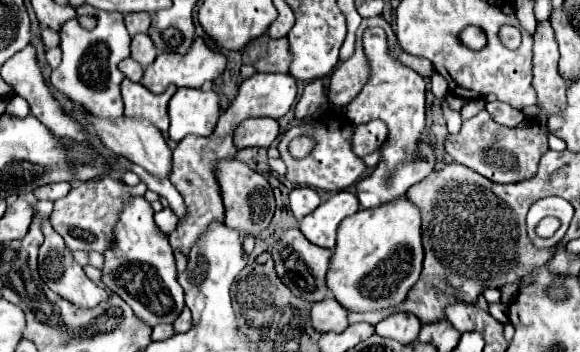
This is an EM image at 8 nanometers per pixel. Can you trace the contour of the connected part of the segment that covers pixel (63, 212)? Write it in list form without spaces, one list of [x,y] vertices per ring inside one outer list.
[[[102,178],[98,182],[82,182],[78,188],[72,188],[68,196],[60,198],[54,202],[54,212],[50,216],[52,228],[64,238],[66,246],[76,252],[76,250],[86,250],[86,252],[104,252],[108,246],[114,244],[114,226],[124,210],[126,202],[134,196],[144,196],[146,186],[140,182],[138,186],[130,188],[122,184],[120,180],[114,178]]]

